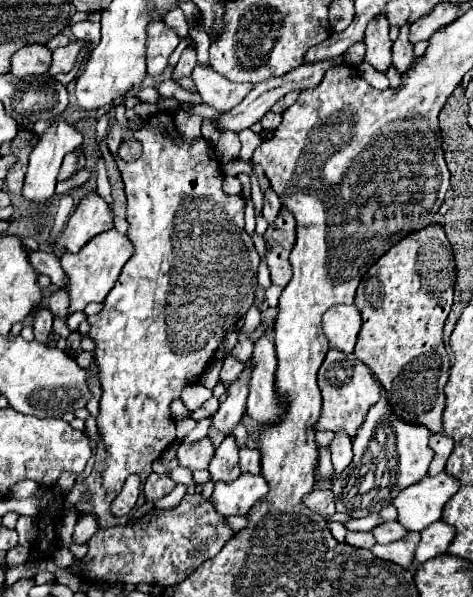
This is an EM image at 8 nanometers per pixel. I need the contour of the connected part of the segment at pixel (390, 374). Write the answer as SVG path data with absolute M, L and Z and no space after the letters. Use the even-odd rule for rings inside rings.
M430 225L396 243L360 281L356 307L362 313L362 331L354 355L364 361L388 393L398 419L424 425L430 433L442 431L444 385L450 359L444 351L442 329L452 309L456 263L452 245L440 225ZM420 255L420 271L416 271Z

